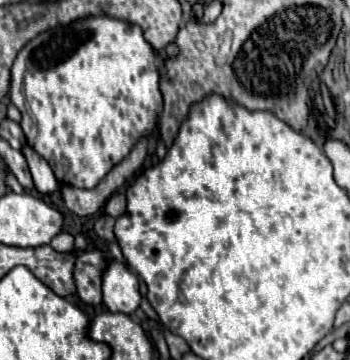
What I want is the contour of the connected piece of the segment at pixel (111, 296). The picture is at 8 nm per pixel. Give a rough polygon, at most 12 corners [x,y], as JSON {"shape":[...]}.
{"shape":[[111,258],[101,276],[111,312],[139,308],[139,278]]}

